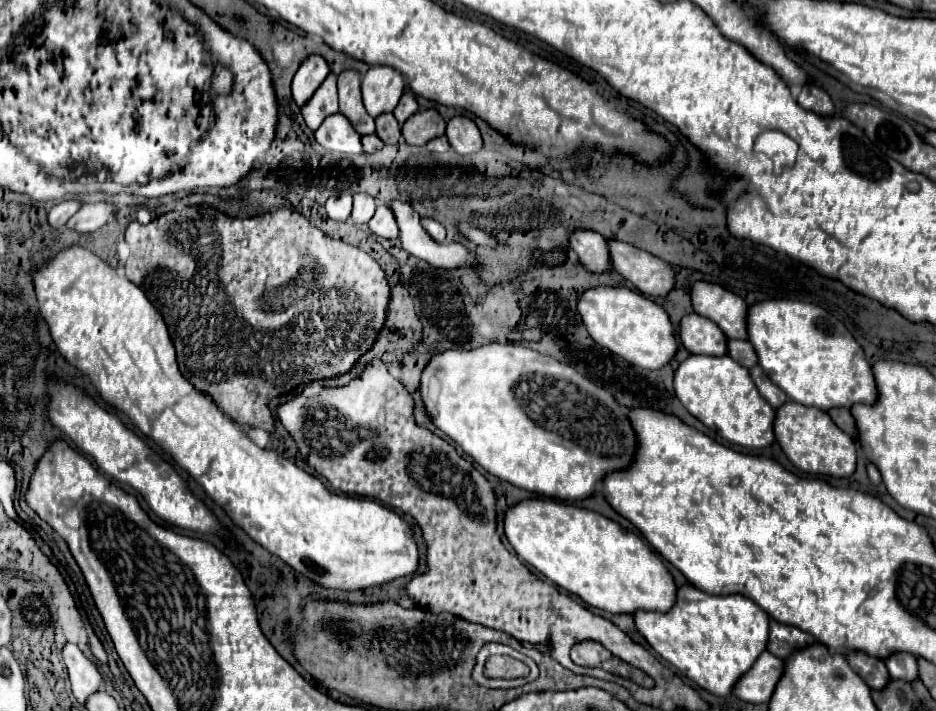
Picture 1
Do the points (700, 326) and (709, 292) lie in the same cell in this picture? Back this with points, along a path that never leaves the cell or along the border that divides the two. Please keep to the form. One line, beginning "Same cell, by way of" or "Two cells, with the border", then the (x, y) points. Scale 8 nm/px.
Two cells, with the border (693, 312), (702, 317), (707, 317), (710, 321), (716, 323), (727, 339)

